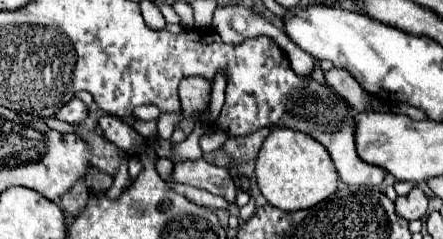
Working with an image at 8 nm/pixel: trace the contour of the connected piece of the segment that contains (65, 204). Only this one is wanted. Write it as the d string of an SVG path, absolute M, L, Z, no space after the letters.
M77 183L75 185L75 191L71 191L71 195L65 195L59 203L67 215L67 221L73 221L83 209L85 209L85 203L89 199L89 191L87 191L87 185L85 183Z

